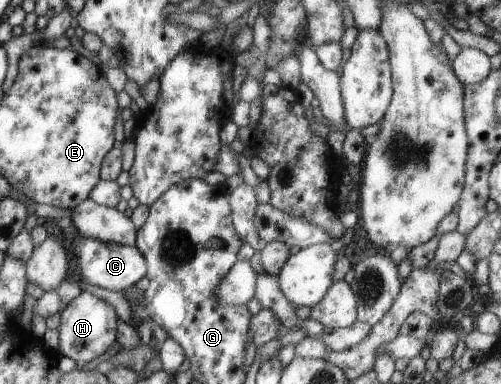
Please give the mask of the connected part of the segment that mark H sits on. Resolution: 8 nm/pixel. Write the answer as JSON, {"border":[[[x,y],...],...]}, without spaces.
{"border":[[[82,291],[62,311],[59,331],[60,346],[56,351],[58,356],[73,359],[78,367],[100,357],[115,342],[119,319],[116,309],[108,301],[98,299],[90,291]]]}

